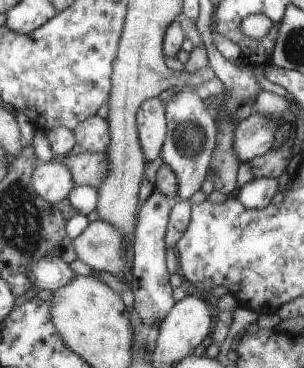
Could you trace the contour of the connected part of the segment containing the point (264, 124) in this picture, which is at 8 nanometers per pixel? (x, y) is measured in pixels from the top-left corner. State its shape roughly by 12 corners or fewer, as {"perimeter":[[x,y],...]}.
{"perimeter":[[253,112],[234,129],[237,159],[250,162],[273,147],[282,120]]}

